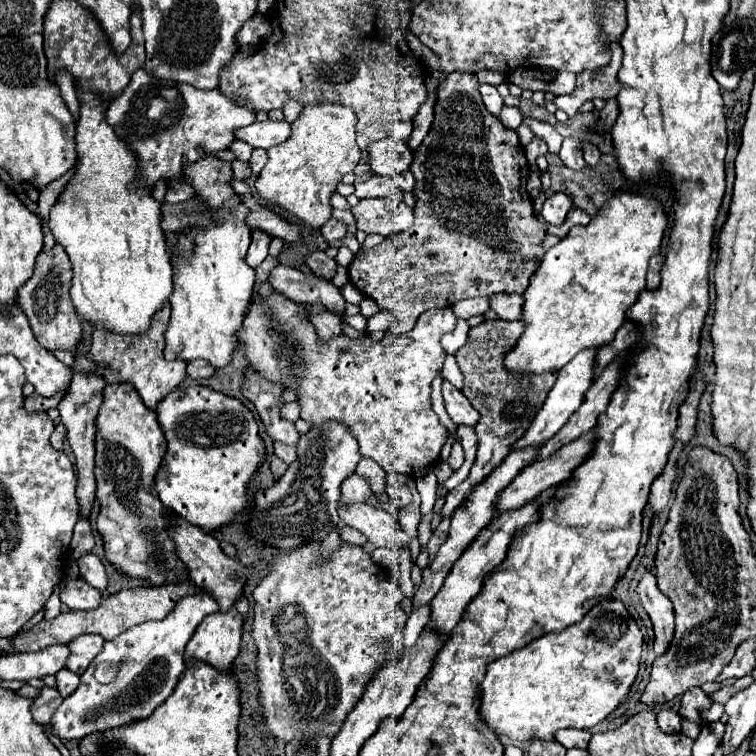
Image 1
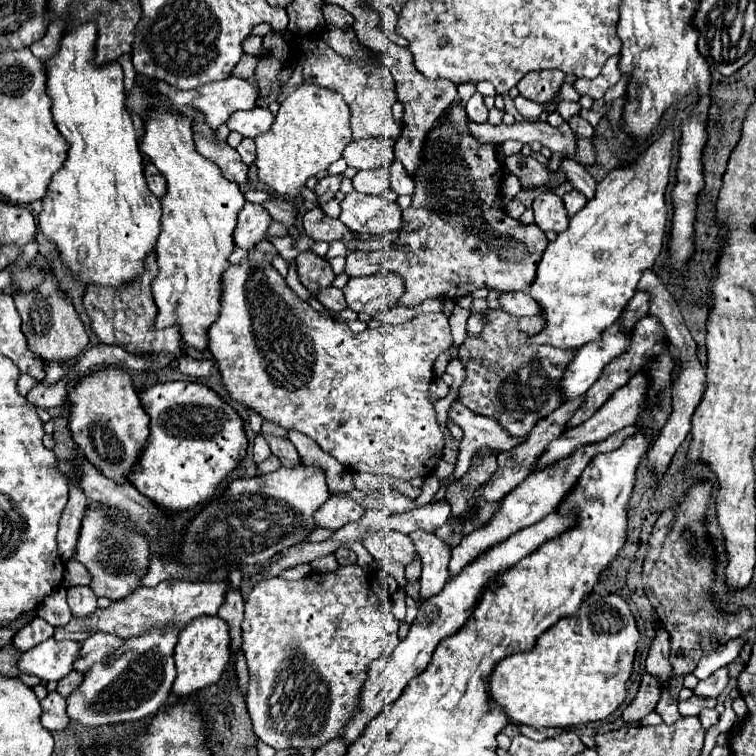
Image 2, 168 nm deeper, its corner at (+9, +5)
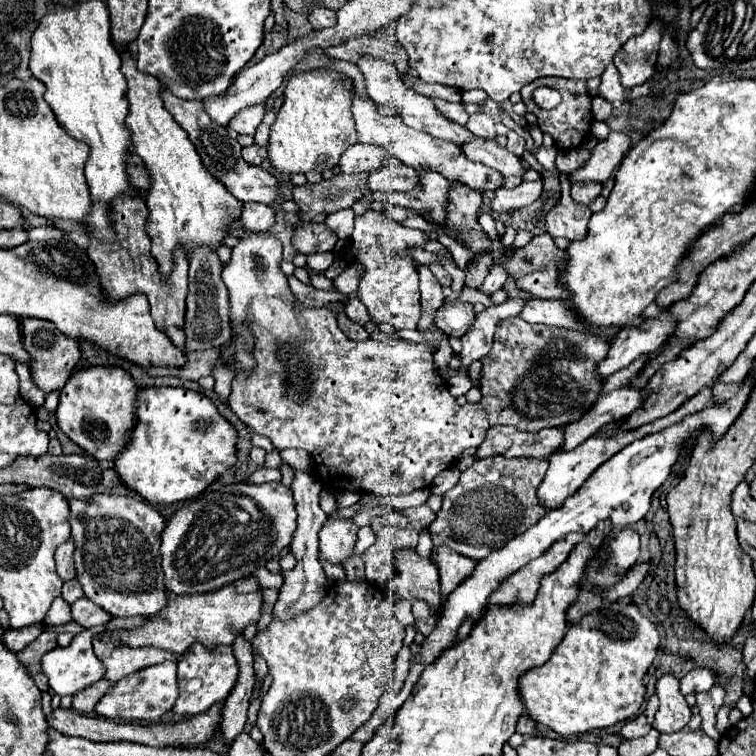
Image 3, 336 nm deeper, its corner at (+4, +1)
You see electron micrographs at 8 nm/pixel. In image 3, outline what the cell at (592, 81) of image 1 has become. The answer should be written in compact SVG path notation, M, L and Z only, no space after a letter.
M609 65L607 71L601 75L599 95L613 107L621 107L621 103L625 101L625 89L619 83L619 71L615 65Z

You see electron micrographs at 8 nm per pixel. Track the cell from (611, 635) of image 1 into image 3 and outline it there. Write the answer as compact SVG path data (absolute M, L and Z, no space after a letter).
M607 603L603 609L595 609L593 613L587 613L581 617L579 623L573 623L569 627L569 631L565 633L563 641L555 647L555 651L551 653L549 661L539 665L539 667L533 667L529 669L527 673L521 675L519 679L519 697L523 701L523 707L525 707L525 715L529 715L529 719L533 719L535 723L541 723L541 725L547 725L549 729L553 729L555 733L559 733L561 737L571 737L571 735L579 735L579 733L587 733L587 731L593 731L593 729L603 729L603 727L609 727L609 725L615 725L617 721L625 721L625 719L631 719L639 713L639 707L643 705L643 699L645 699L645 685L643 685L643 675L647 673L649 665L653 663L655 659L655 653L657 653L657 647L659 647L659 633L655 629L655 625L643 617L639 613L639 609L633 605L633 603Z

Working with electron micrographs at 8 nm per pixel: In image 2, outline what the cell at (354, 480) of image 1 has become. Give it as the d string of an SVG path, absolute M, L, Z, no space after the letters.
M330 497L314 515L314 525L316 527L322 527L322 529L330 529L330 531L336 531L340 527L344 527L346 523L354 523L362 517L364 509L348 499L348 497Z

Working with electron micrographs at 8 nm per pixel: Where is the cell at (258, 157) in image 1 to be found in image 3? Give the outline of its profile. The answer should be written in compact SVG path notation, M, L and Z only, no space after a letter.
M255 143L251 147L243 147L243 159L249 163L249 165L261 165L263 163L263 151L261 147L257 147Z

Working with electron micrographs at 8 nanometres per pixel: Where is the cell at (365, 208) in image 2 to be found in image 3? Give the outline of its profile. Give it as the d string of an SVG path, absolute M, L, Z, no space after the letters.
M369 209L355 217L355 231L351 235L345 259L353 259L365 267L357 299L365 303L373 323L389 323L395 329L415 329L421 315L419 303L419 277L417 267L411 265L409 247L423 247L425 233L395 223L385 211Z

